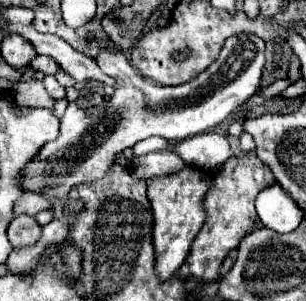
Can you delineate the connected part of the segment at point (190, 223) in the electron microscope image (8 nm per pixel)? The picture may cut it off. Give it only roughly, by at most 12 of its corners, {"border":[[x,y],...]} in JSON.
{"border":[[208,173],[148,185],[160,281],[172,279],[206,219]]}

